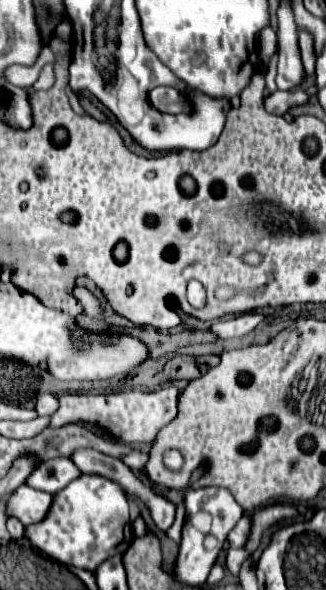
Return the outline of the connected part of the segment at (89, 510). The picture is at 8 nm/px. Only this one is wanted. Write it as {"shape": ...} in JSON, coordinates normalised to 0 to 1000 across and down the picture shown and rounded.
{"shape":[[[248,803],[248,810],[163,837],[163,854],[138,878],[77,892],[77,912],[187,956],[291,969],[328,946],[377,939],[408,919],[396,851],[377,824],[304,803]]]}

